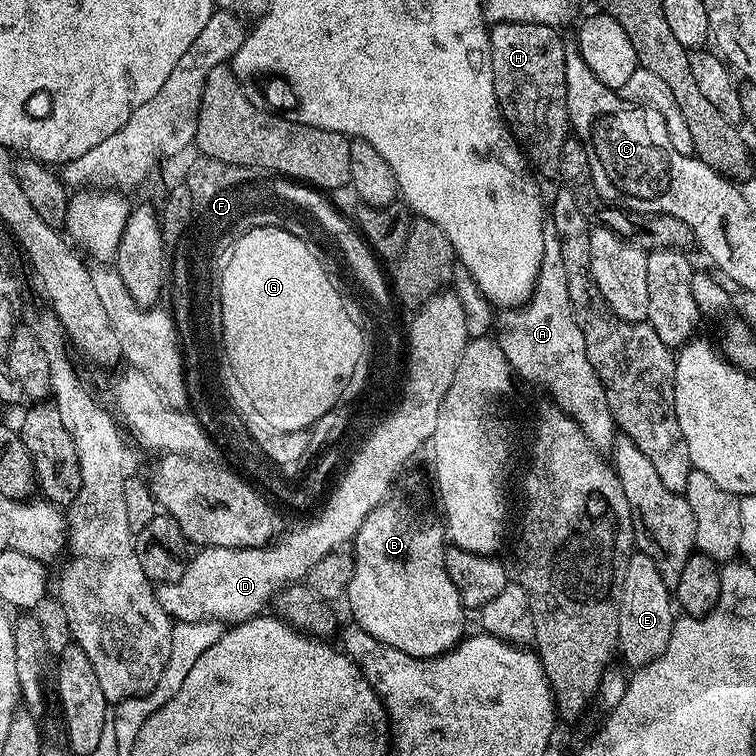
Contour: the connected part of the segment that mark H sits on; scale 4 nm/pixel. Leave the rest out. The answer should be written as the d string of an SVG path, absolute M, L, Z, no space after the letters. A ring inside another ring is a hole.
M526 22L492 24L488 34L494 94L504 121L531 167L537 173L553 177L560 171L562 146L570 138L566 110L566 44L560 41L560 35L550 26Z

